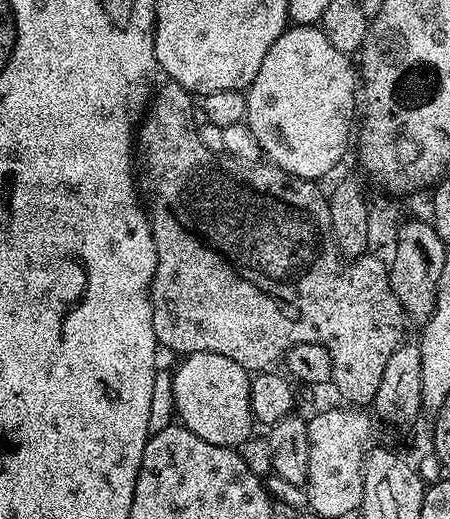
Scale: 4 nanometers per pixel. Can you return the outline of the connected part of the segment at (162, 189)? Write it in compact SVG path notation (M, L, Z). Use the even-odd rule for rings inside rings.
M165 82L161 89L158 87L152 93L148 109L139 125L139 167L135 172L135 180L139 185L139 196L147 205L149 229L153 232L157 265L153 275L151 299L153 301L153 329L158 345L162 349L170 348L173 352L188 354L190 352L210 352L223 354L223 358L231 358L231 362L239 362L245 371L256 374L262 370L269 370L273 364L282 359L294 344L315 342L321 344L327 354L333 359L332 387L337 387L337 392L345 401L353 406L372 405L375 390L379 390L379 382L383 379L383 370L391 359L391 354L402 344L407 325L407 317L401 308L399 298L395 298L395 290L389 281L389 270L386 261L376 260L372 254L356 258L343 258L333 239L335 236L331 222L331 210L326 193L320 192L318 185L312 180L304 180L283 171L276 164L268 162L242 162L230 158L225 154L218 154L207 150L203 146L200 131L193 128L193 120L189 111L194 111L195 96L183 86L172 82ZM261 200L269 200L269 260L265 257L265 240L253 233L257 220L265 216L265 204Z

